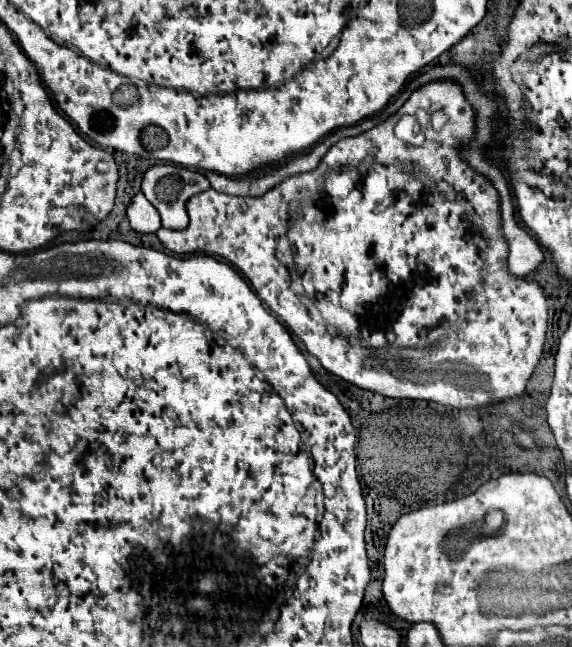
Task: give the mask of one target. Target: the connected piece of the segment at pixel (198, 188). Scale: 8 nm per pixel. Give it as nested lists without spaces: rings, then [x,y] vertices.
[[[160,164],[160,166],[152,166],[144,178],[142,178],[142,192],[144,196],[150,200],[150,204],[160,212],[162,216],[162,226],[170,228],[170,230],[184,230],[188,228],[188,212],[186,212],[186,202],[208,190],[210,182],[204,174],[200,172],[192,172],[188,168],[182,166],[174,166],[174,164]]]

